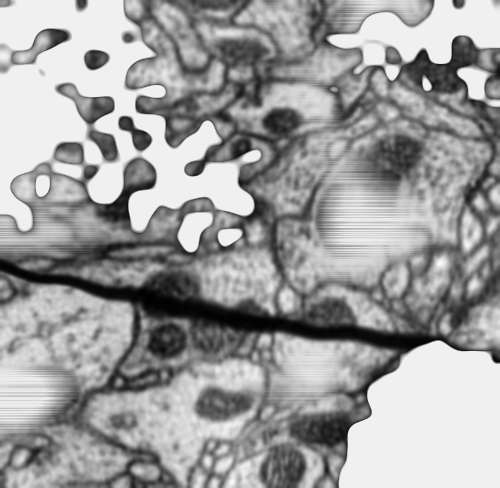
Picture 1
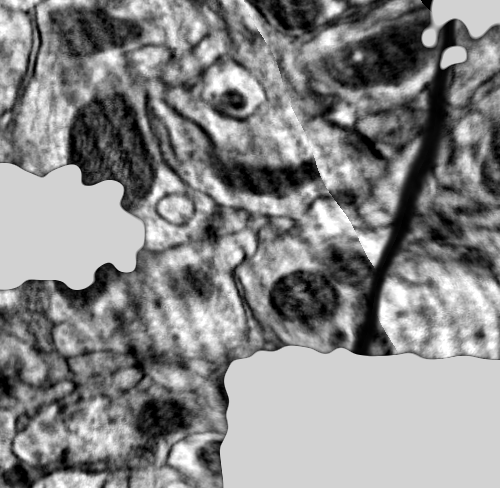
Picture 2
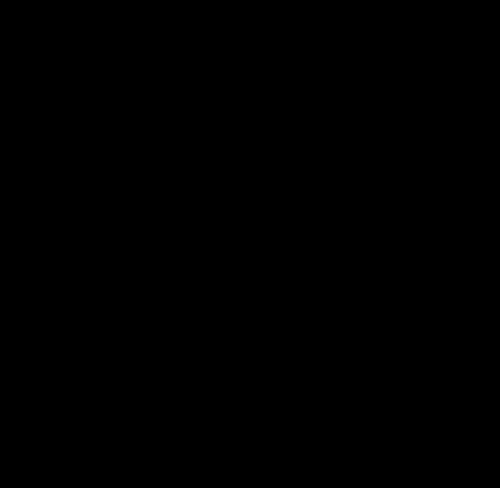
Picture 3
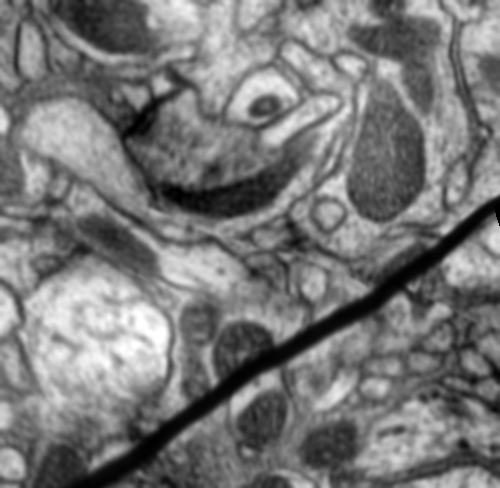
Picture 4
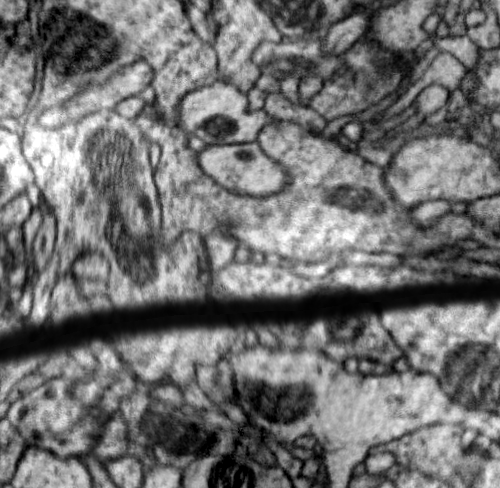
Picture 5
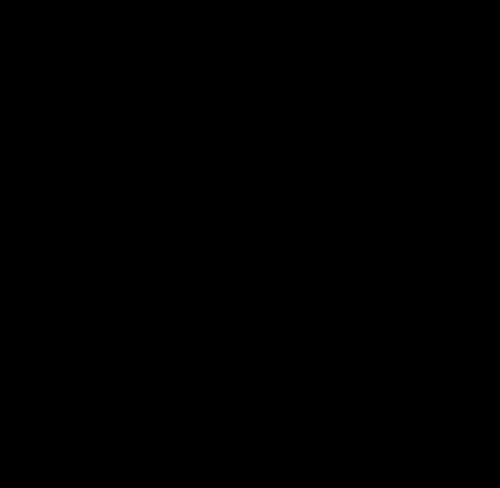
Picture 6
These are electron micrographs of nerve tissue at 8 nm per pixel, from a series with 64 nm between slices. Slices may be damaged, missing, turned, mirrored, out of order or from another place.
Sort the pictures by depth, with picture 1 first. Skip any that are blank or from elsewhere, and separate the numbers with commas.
1, 5, 2, 4

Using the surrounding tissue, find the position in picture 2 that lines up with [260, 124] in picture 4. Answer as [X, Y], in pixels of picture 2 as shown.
[237, 116]

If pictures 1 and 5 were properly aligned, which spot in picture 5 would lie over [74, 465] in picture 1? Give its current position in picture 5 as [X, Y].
[447, 455]

